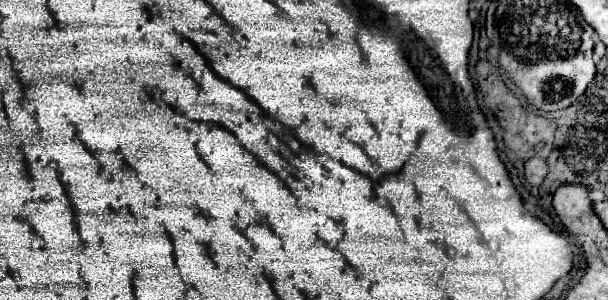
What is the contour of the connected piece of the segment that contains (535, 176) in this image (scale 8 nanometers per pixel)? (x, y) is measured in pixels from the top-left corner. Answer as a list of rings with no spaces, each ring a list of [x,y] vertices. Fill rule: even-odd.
[[[531,158],[525,162],[525,180],[531,186],[541,186],[545,174],[547,174],[547,164],[543,158]]]

